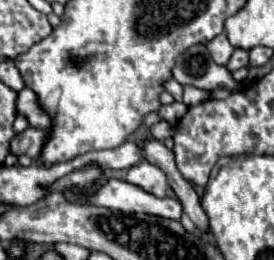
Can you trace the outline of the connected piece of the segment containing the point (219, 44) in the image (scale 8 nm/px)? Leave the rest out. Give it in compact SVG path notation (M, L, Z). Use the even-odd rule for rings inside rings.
M226 34L216 36L216 38L210 40L206 46L208 46L208 52L210 52L210 56L214 58L214 62L218 62L218 64L222 64L222 66L226 66L226 62L230 60L230 56L232 56L232 52L234 52L234 46L228 42Z

